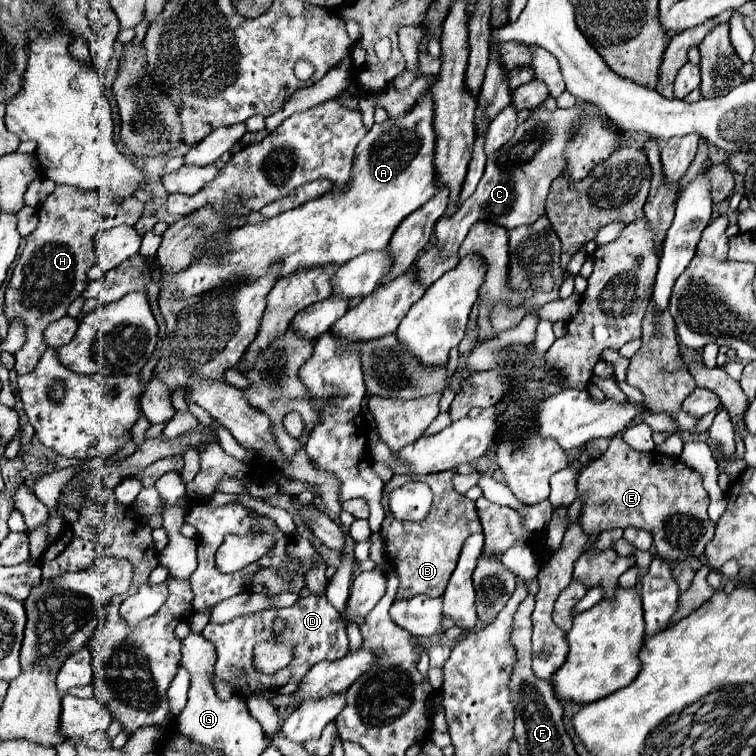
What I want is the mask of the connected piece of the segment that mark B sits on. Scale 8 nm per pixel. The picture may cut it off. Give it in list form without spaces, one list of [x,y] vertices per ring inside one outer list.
[[[446,470],[422,478],[410,478],[410,476],[394,476],[386,486],[384,486],[384,496],[382,496],[382,506],[384,510],[388,508],[388,494],[396,486],[408,482],[408,480],[422,480],[426,482],[432,492],[434,492],[434,504],[430,510],[430,516],[422,522],[400,522],[392,514],[386,514],[382,522],[382,534],[386,536],[386,548],[388,548],[388,560],[396,568],[400,576],[400,588],[398,588],[398,600],[416,596],[416,594],[428,594],[428,596],[442,596],[454,568],[458,554],[462,550],[464,540],[470,534],[482,532],[474,502],[468,500],[466,496],[458,494],[452,484],[452,476],[456,470]]]

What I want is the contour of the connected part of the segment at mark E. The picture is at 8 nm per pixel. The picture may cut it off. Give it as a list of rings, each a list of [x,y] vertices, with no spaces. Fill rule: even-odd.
[[[618,434],[610,440],[608,450],[592,460],[576,480],[578,498],[582,500],[580,526],[584,534],[600,534],[612,528],[644,528],[656,536],[658,556],[676,562],[698,558],[712,540],[716,524],[708,518],[708,494],[702,478],[680,458],[658,452],[638,452]]]

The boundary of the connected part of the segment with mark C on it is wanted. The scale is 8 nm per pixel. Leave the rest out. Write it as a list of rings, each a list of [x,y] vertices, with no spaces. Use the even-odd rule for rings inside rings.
[[[576,104],[570,110],[558,108],[552,114],[548,110],[536,110],[532,118],[516,128],[516,134],[508,144],[494,152],[494,156],[488,156],[486,172],[476,192],[458,208],[454,216],[440,218],[436,222],[436,248],[442,252],[442,258],[458,258],[462,240],[466,238],[470,226],[478,220],[500,224],[510,230],[522,224],[534,224],[540,216],[544,216],[548,188],[552,180],[558,178],[558,168],[562,168],[562,144],[566,144],[566,136],[570,136],[570,124],[574,124],[578,112],[598,114],[598,108],[592,104]]]

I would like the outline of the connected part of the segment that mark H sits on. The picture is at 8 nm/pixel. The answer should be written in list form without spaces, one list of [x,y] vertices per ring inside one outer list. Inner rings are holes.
[[[56,186],[56,190],[38,208],[38,226],[26,238],[24,252],[14,268],[6,288],[4,316],[20,318],[26,326],[26,342],[14,354],[16,374],[28,374],[40,360],[46,344],[42,344],[44,328],[62,318],[70,302],[74,302],[88,284],[86,270],[94,264],[94,236],[104,228],[134,226],[142,216],[144,204],[136,198],[104,206],[98,192],[78,192],[76,188]]]

